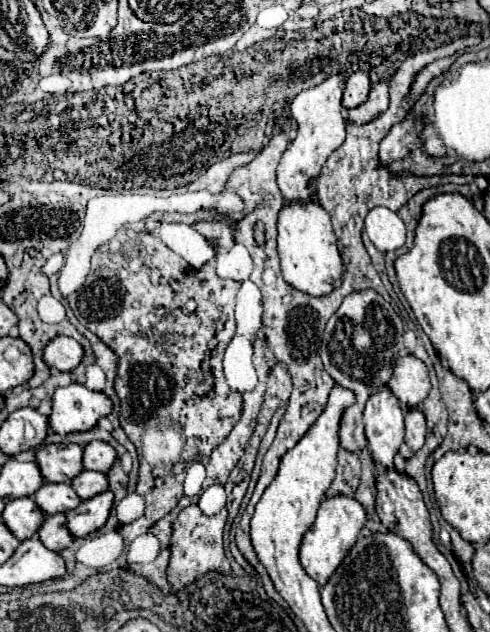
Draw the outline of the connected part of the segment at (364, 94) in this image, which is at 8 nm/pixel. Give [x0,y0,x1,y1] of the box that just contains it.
[342,72,370,108]

